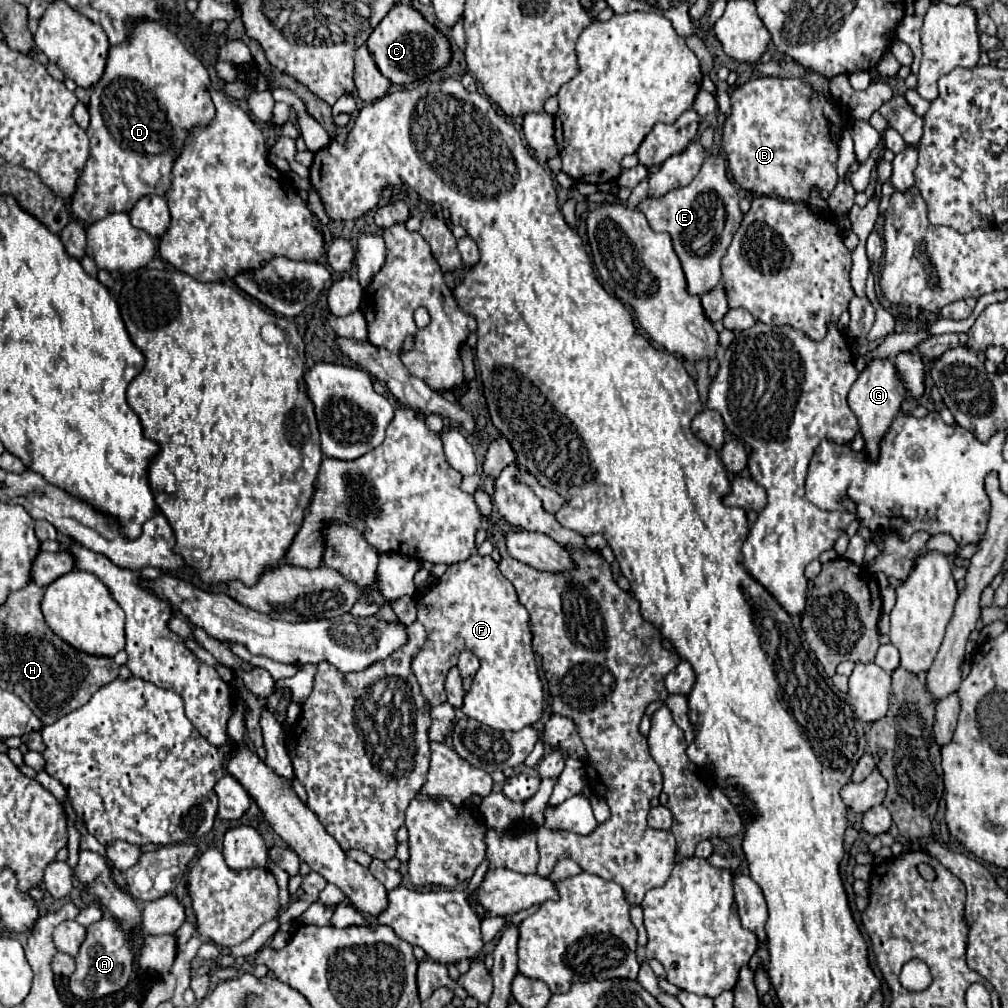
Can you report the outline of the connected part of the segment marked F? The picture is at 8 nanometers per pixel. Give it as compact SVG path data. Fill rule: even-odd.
M473 555L467 561L447 567L437 585L427 593L421 593L415 603L417 621L425 625L429 641L423 651L419 651L421 663L417 663L415 657L411 667L421 683L423 697L431 705L447 701L443 689L445 675L459 655L437 655L437 667L433 667L431 657L435 657L435 649L443 649L443 643L455 643L455 649L473 651L481 663L461 707L469 719L477 719L499 731L521 731L539 721L543 713L543 689L531 649L529 613L519 605L513 585L501 575L491 557Z

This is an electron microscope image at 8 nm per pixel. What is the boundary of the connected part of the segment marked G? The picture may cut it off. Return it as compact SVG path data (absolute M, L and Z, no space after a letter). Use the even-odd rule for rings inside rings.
M891 359L883 361L869 361L865 369L859 373L857 381L853 383L849 391L849 407L859 419L859 429L865 437L865 451L871 459L877 459L879 453L879 441L889 429L891 421L895 419L901 403L905 399L905 385L901 383L901 377L897 375L897 367L893 367Z

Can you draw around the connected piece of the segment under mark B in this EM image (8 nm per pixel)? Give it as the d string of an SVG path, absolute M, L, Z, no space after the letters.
M757 77L757 79L749 79L745 83L741 83L733 93L731 93L731 113L727 115L725 119L725 125L723 125L723 149L727 153L727 161L729 161L729 171L731 175L735 177L735 181L751 191L753 195L759 195L759 197L779 197L779 199L785 199L785 201L809 201L809 193L813 187L819 187L819 189L825 189L825 191L833 191L835 185L837 185L837 159L839 159L839 133L843 127L841 123L841 111L839 107L835 105L833 97L829 91L815 91L809 83L805 83L803 79L783 79L783 77Z

